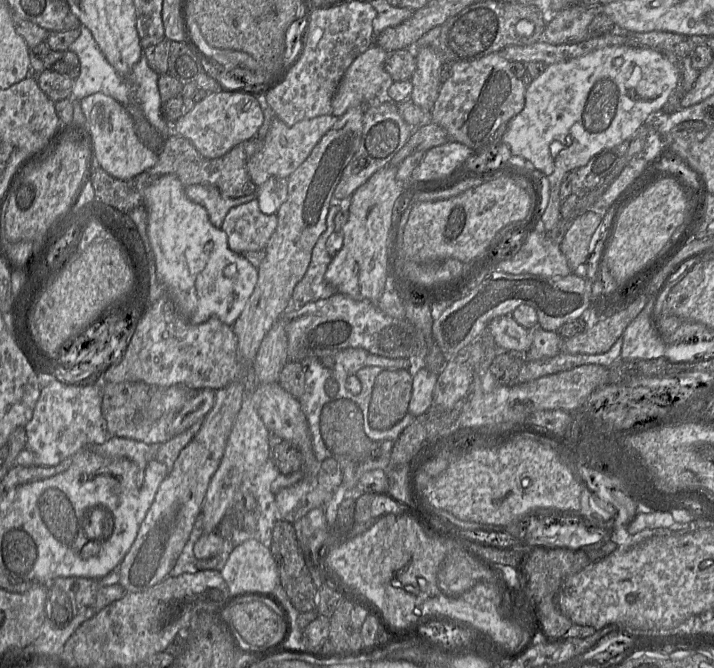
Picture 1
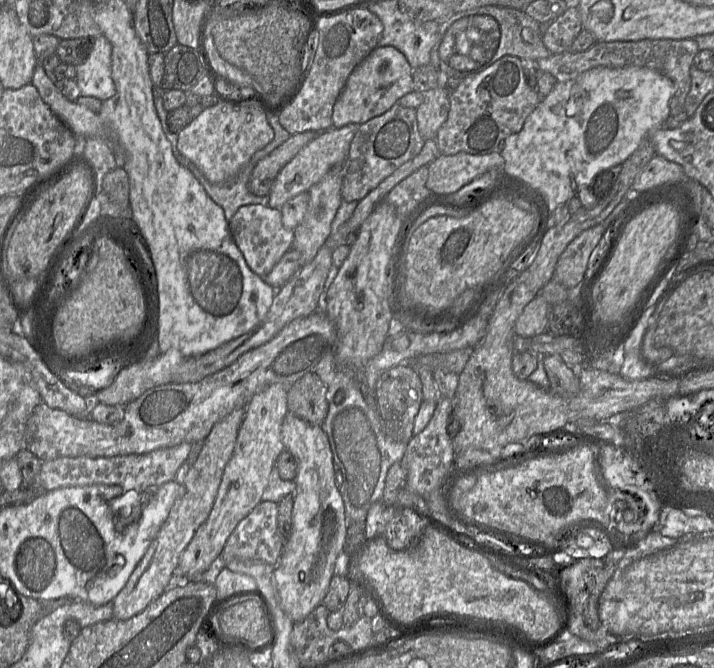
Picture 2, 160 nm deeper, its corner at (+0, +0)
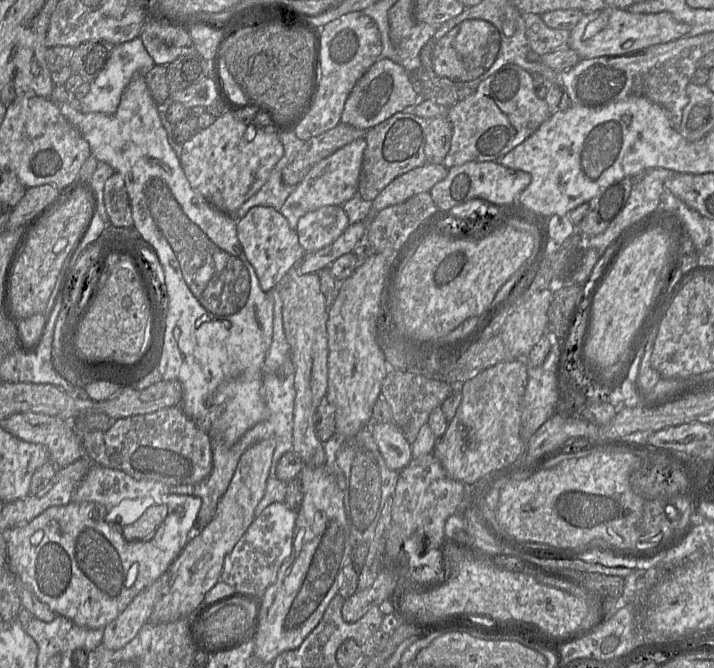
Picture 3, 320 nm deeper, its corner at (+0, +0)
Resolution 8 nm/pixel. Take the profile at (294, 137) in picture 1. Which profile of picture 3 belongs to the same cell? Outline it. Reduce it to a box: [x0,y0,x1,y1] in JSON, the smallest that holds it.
[280,138,366,230]

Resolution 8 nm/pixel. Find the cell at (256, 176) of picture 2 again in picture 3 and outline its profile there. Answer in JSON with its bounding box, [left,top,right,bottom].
[282,122,367,186]

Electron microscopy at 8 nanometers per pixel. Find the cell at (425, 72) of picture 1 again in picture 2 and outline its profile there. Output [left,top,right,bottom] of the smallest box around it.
[416,87,450,140]

